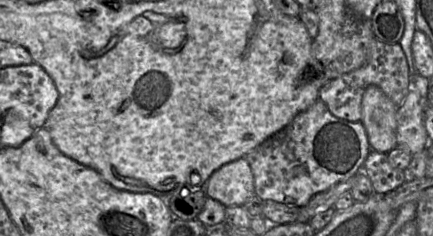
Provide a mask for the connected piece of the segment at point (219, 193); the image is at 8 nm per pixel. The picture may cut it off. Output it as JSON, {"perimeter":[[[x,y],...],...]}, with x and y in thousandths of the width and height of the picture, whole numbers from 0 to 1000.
{"perimeter":[[[554,669],[510,703],[473,775],[473,814],[520,877],[561,873],[589,826],[587,746],[573,682]]]}

